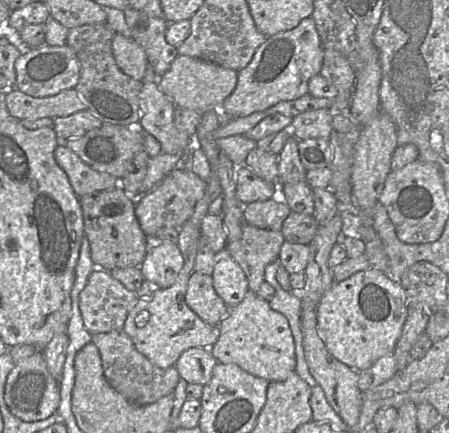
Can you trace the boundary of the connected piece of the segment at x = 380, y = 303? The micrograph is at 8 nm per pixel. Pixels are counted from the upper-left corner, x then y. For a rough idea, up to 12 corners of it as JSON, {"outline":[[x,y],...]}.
{"outline":[[371,267],[316,308],[328,352],[358,372],[394,354],[404,288]]}

